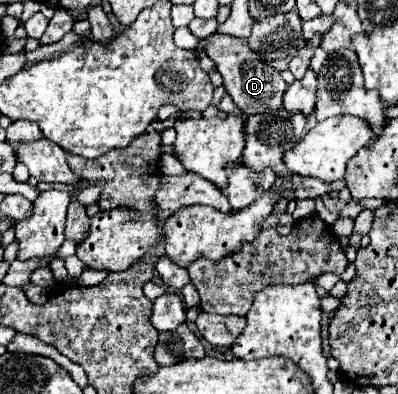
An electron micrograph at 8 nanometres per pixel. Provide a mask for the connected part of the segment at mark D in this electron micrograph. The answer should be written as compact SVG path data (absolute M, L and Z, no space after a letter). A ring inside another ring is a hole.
M212 33L204 41L206 41L206 47L204 47L206 55L216 63L218 73L224 77L226 93L234 99L240 111L244 111L246 115L256 115L256 113L264 113L266 109L282 107L282 95L286 91L284 79L266 61L260 61L260 57L250 49L248 39Z

